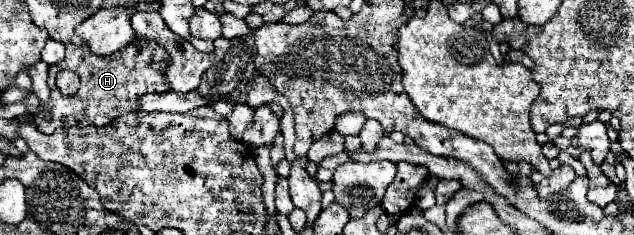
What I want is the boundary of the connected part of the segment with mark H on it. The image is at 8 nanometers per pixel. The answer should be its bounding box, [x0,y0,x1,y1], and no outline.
[32,38,170,134]

